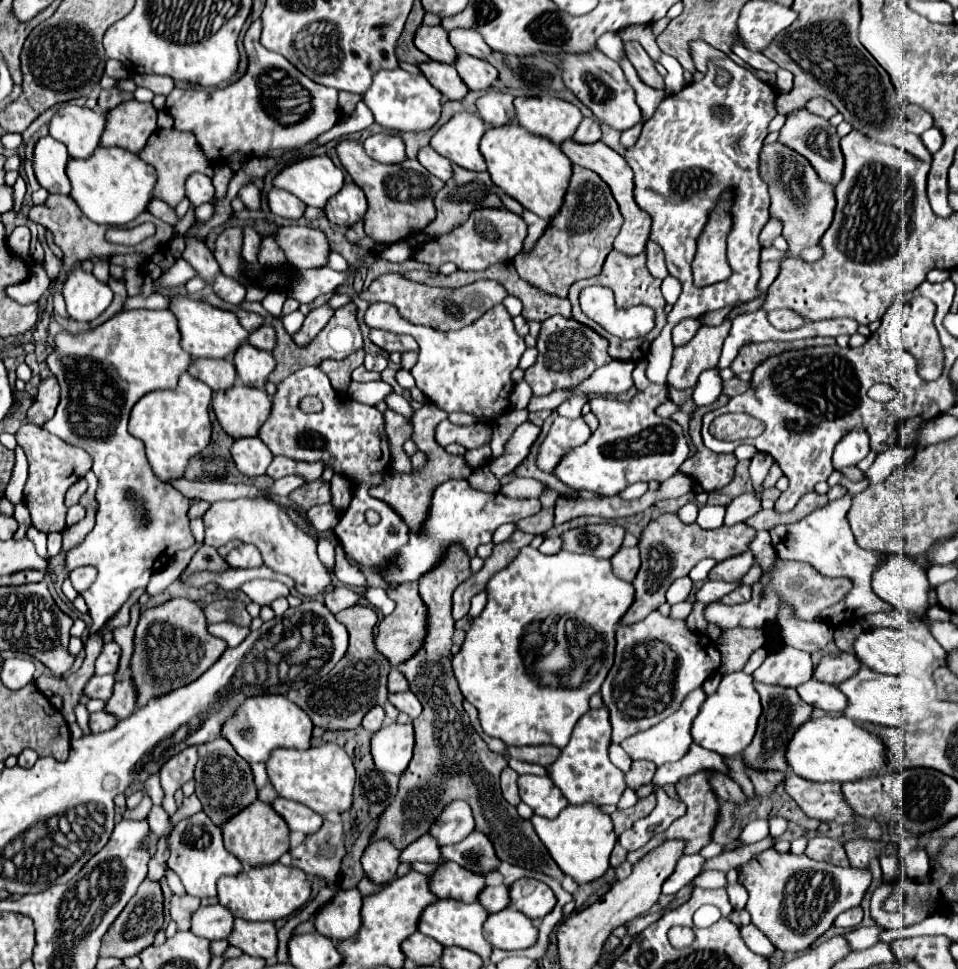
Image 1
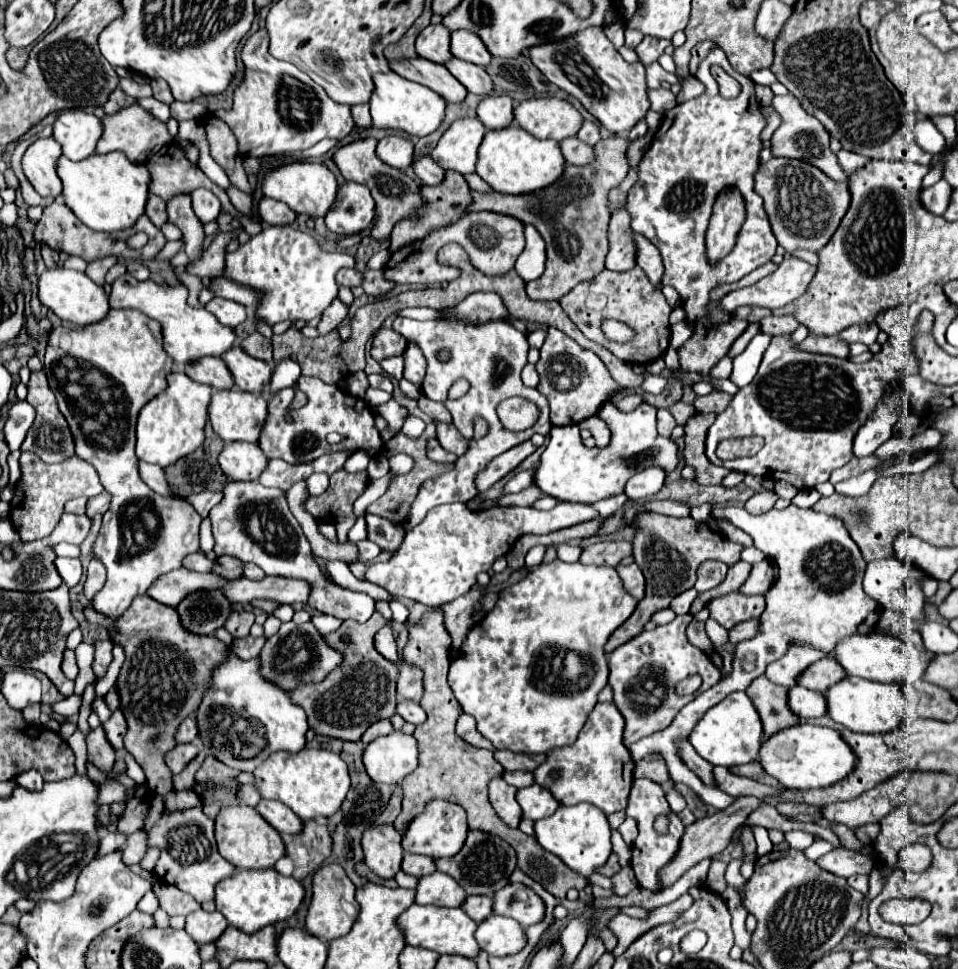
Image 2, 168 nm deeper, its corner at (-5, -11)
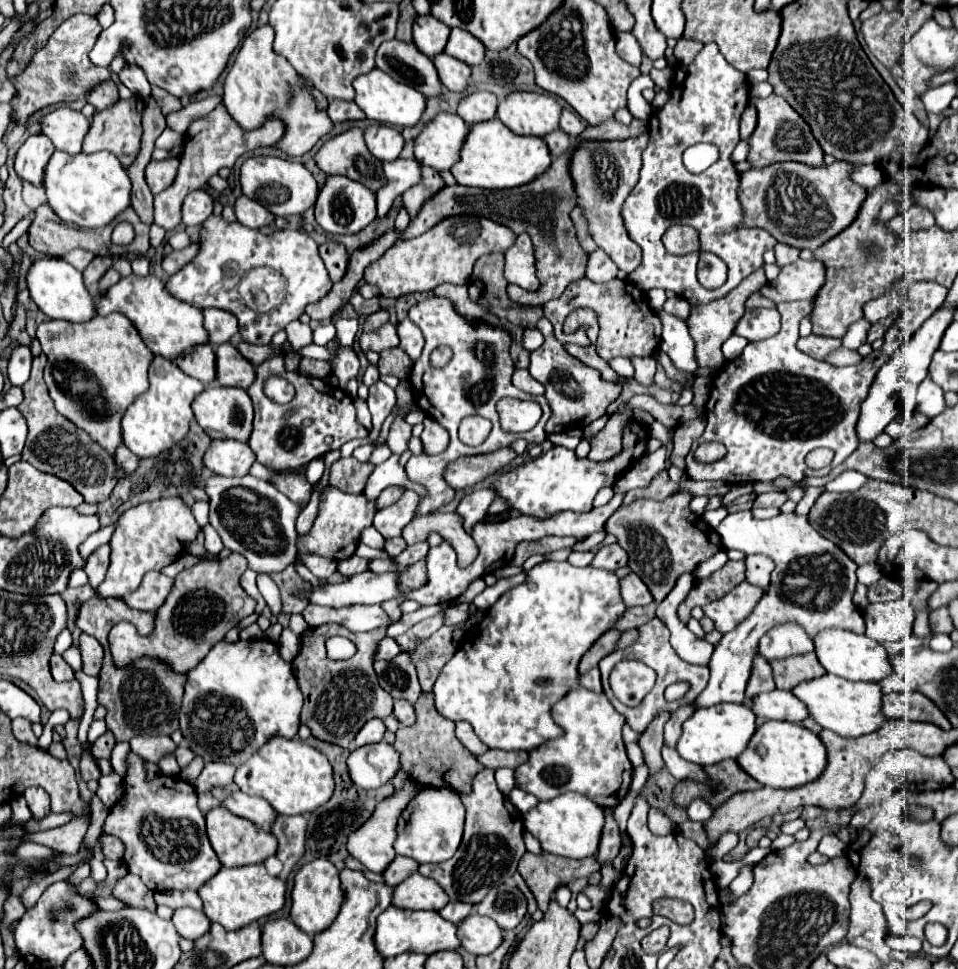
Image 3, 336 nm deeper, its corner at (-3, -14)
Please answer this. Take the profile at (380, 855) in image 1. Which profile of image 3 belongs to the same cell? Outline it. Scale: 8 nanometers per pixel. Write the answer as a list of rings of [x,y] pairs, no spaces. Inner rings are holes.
[[[408,780],[408,782],[404,784],[404,788],[396,792],[394,798],[388,798],[388,800],[380,802],[380,804],[376,806],[374,814],[370,816],[370,820],[368,820],[364,826],[360,826],[360,830],[356,830],[356,832],[350,834],[348,846],[346,846],[348,852],[350,852],[350,856],[356,858],[358,862],[362,862],[368,870],[382,874],[382,872],[390,866],[390,862],[394,860],[394,856],[396,856],[392,844],[394,844],[394,840],[396,840],[396,824],[398,824],[398,818],[400,818],[402,810],[408,806],[408,802],[410,802],[416,794],[418,794],[418,792],[416,792],[416,788],[412,786],[412,780]]]

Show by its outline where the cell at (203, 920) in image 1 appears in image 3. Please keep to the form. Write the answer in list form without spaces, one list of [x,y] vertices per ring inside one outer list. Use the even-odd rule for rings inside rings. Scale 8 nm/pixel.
[[[178,908],[172,916],[172,922],[182,938],[198,940],[210,930],[210,920],[198,910],[192,908]]]

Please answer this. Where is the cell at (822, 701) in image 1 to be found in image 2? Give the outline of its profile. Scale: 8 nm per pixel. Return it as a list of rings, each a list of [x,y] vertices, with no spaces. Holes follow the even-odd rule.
[[[794,685],[788,689],[788,707],[794,715],[800,717],[800,721],[808,721],[812,717],[822,717],[828,711],[826,699],[820,693],[800,687],[800,685]]]

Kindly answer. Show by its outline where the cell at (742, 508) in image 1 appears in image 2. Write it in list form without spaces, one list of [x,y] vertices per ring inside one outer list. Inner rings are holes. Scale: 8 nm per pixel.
[[[762,491],[762,493],[754,493],[752,499],[748,499],[746,503],[746,511],[754,513],[754,515],[760,515],[760,513],[766,513],[774,507],[778,495],[776,493],[770,493],[770,491]]]

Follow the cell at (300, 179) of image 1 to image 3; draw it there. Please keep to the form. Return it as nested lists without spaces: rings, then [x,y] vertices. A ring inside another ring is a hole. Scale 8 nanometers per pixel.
[[[252,156],[240,168],[240,184],[244,196],[260,202],[276,216],[302,216],[308,208],[314,208],[320,186],[316,178],[300,162],[290,162],[276,156]]]

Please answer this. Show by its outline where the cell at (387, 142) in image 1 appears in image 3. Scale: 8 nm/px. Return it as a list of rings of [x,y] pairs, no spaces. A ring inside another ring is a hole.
[[[374,124],[374,126],[366,128],[364,140],[366,140],[366,146],[372,152],[372,156],[378,158],[380,162],[396,160],[404,146],[402,134],[396,128],[382,126],[382,124]]]

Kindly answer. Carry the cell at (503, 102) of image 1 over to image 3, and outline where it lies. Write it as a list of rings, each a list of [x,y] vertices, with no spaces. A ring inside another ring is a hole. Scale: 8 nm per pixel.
[[[472,92],[458,104],[458,116],[468,124],[478,124],[494,120],[498,110],[498,100],[492,92]]]

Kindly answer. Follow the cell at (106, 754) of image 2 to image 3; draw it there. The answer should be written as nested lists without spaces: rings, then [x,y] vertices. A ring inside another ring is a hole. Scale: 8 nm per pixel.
[[[86,748],[82,752],[82,762],[80,762],[80,772],[82,772],[82,778],[84,780],[98,780],[102,776],[100,768],[98,768],[98,762],[96,758],[92,756],[92,752]]]

